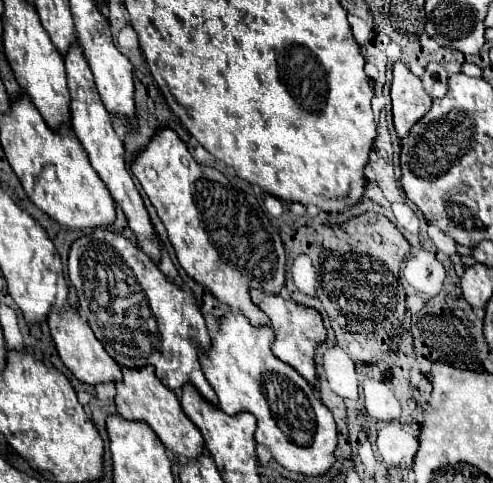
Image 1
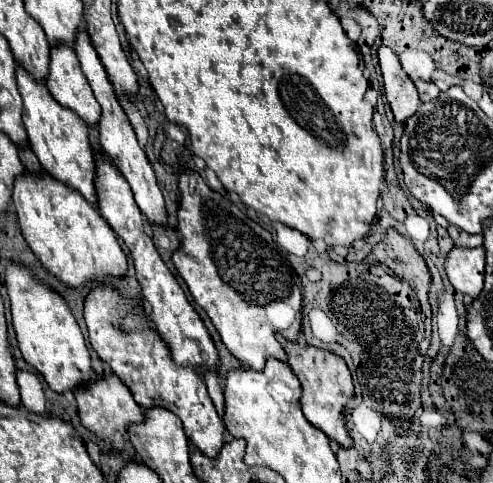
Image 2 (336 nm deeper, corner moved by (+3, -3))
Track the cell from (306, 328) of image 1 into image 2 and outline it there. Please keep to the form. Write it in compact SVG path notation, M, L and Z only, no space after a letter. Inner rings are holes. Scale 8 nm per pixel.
M280 339L286 355L288 355L288 365L292 367L292 371L296 373L296 377L302 383L302 411L306 415L306 419L318 427L320 431L324 431L330 439L334 439L338 445L342 447L350 447L352 439L346 431L344 425L344 417L342 417L342 409L348 403L348 399L354 395L354 385L352 385L352 375L344 363L342 357L338 357L332 351L314 347L314 345L304 345L300 347L298 343Z

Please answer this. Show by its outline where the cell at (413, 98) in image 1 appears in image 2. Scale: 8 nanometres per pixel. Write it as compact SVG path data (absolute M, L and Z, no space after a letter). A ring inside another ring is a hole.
M380 47L378 59L380 59L382 77L384 77L386 99L394 113L394 119L396 119L396 123L404 123L420 107L418 91L416 91L412 79L404 73L404 69L398 61L398 55L390 47Z

